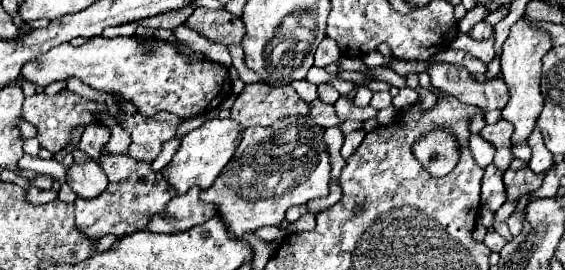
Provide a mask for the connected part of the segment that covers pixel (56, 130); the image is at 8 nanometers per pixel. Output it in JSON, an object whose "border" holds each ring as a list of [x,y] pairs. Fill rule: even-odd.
{"border":[[[62,90],[56,96],[46,96],[46,94],[36,94],[24,100],[24,120],[30,122],[32,126],[36,126],[38,134],[38,142],[42,144],[42,148],[50,150],[52,154],[56,154],[58,150],[66,148],[70,144],[70,134],[74,130],[74,126],[88,126],[90,122],[94,122],[94,118],[98,120],[98,112],[106,112],[106,104],[100,102],[92,102],[72,94],[70,90]]]}

